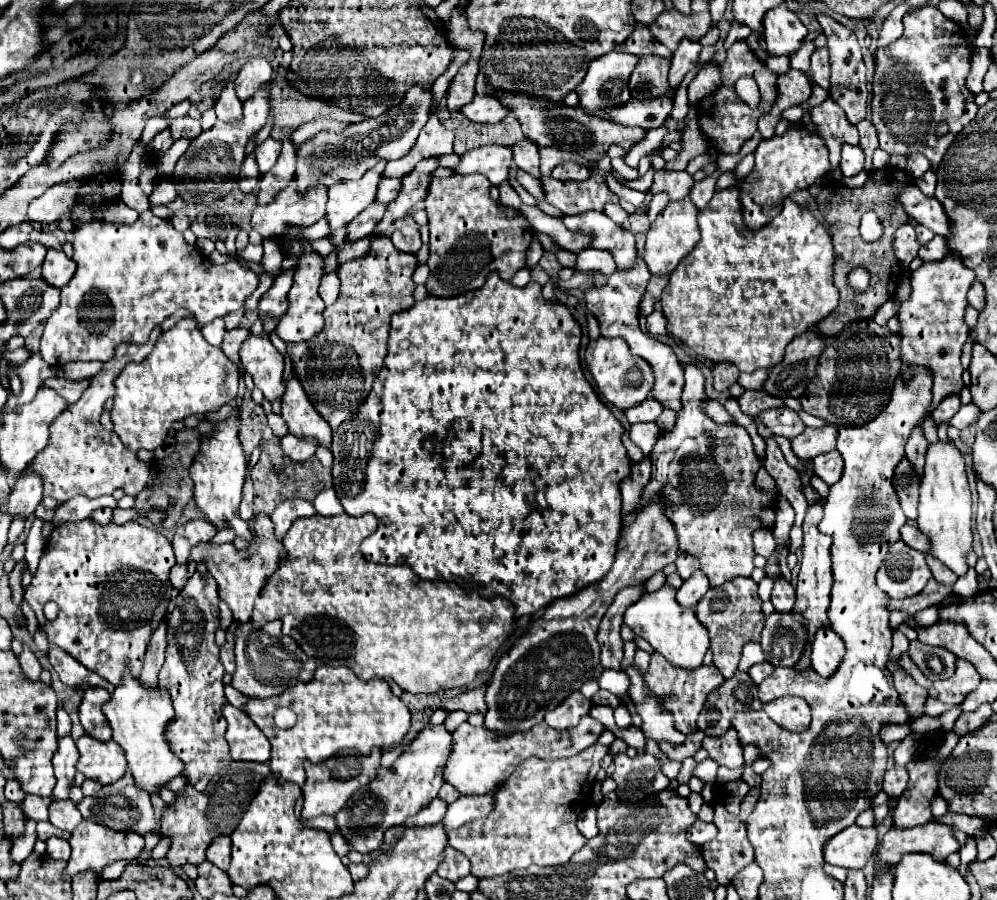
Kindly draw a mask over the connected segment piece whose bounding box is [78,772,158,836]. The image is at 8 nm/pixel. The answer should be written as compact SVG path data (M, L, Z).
M126 772L124 778L120 778L120 782L104 786L94 798L84 798L78 804L78 810L80 810L82 818L88 822L98 822L98 824L110 826L112 830L128 830L128 832L136 832L142 836L148 832L154 832L158 826L152 804L150 804L150 796L144 792L138 792L134 788L134 780L132 780L130 772Z

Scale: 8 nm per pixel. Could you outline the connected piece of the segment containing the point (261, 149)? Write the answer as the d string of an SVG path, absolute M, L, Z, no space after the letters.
M268 138L264 140L258 148L256 148L256 162L258 162L258 168L260 168L260 174L262 172L268 172L278 156L280 156L280 150L282 150L282 140L274 140L274 138Z

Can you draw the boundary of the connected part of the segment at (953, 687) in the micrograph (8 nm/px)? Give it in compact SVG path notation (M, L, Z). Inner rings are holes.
M958 658L956 660L956 672L954 676L950 676L948 680L940 680L936 682L932 688L938 688L938 702L926 702L924 704L924 714L928 716L940 716L946 710L950 710L954 704L964 702L964 698L980 684L980 674L976 672L976 668L964 660Z

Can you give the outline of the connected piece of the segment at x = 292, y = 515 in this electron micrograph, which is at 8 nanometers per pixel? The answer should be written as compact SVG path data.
M284 500L280 506L276 506L276 510L272 512L272 522L274 522L274 534L278 540L284 538L284 534L288 532L288 528L292 526L292 522L298 518L294 502L292 500Z

